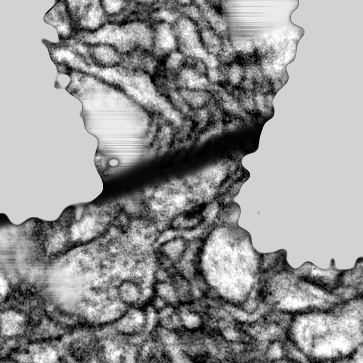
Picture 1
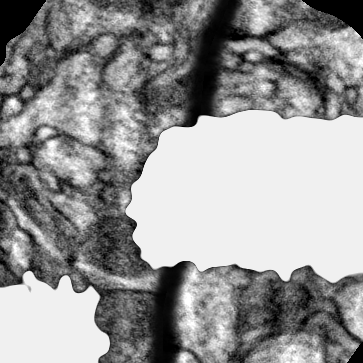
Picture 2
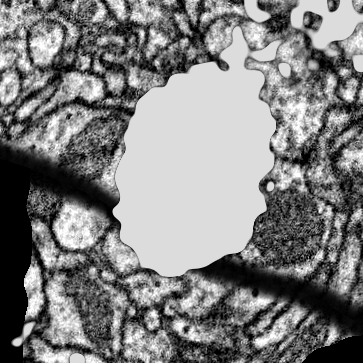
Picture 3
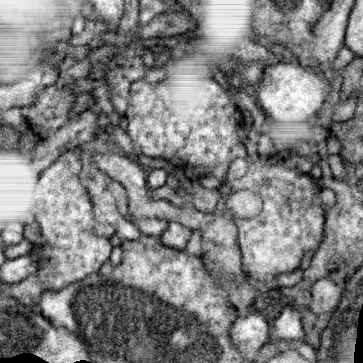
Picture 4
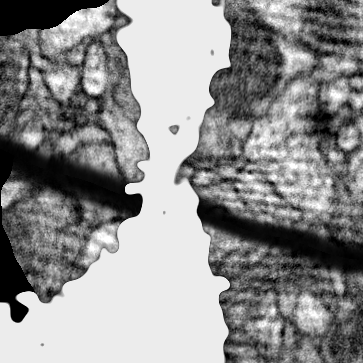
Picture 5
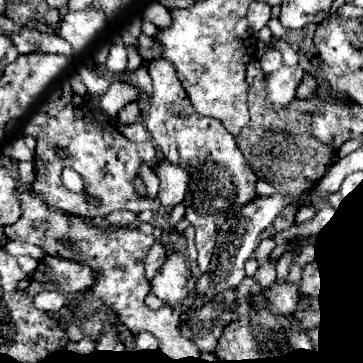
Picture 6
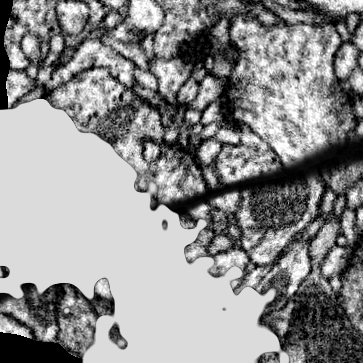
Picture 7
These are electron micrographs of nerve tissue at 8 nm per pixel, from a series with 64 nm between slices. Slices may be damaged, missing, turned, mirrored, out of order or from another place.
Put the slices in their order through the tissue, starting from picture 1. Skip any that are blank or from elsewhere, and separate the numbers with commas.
1, 4, 5, 6, 2, 7, 3

